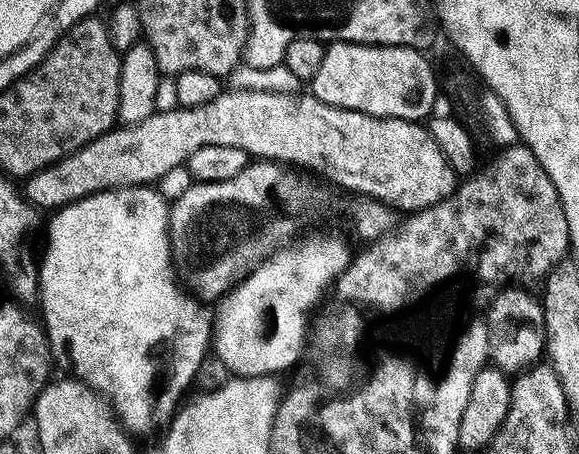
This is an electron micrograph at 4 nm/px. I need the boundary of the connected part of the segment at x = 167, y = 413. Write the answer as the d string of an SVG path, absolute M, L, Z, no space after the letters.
M131 185L127 189L106 189L104 193L82 197L52 216L55 218L47 225L43 262L37 265L38 304L43 305L41 324L47 330L52 354L67 356L75 372L72 374L107 398L123 428L132 435L158 434L170 425L184 400L183 392L192 388L197 367L208 356L213 341L212 318L184 290L171 264L168 216L168 202L155 187Z

